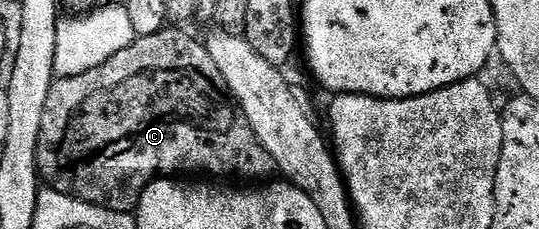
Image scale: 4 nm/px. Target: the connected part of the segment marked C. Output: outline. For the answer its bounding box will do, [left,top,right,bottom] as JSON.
[38,26,278,213]

